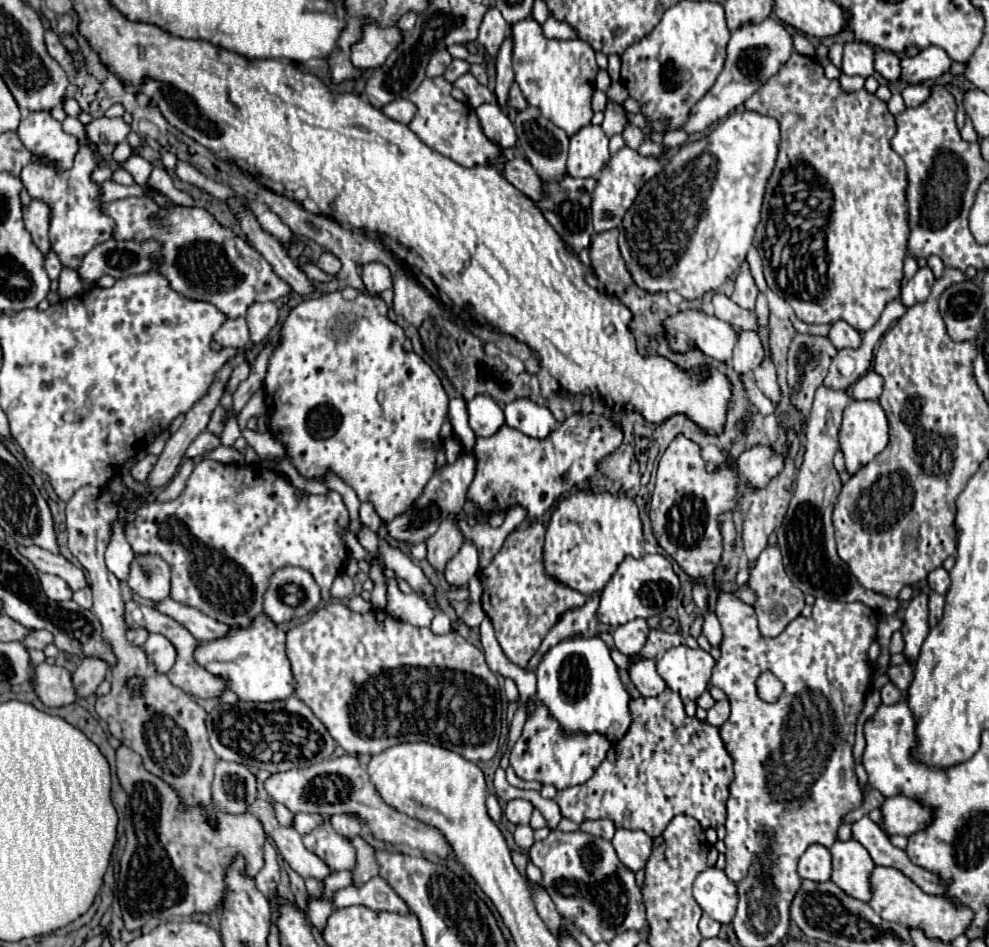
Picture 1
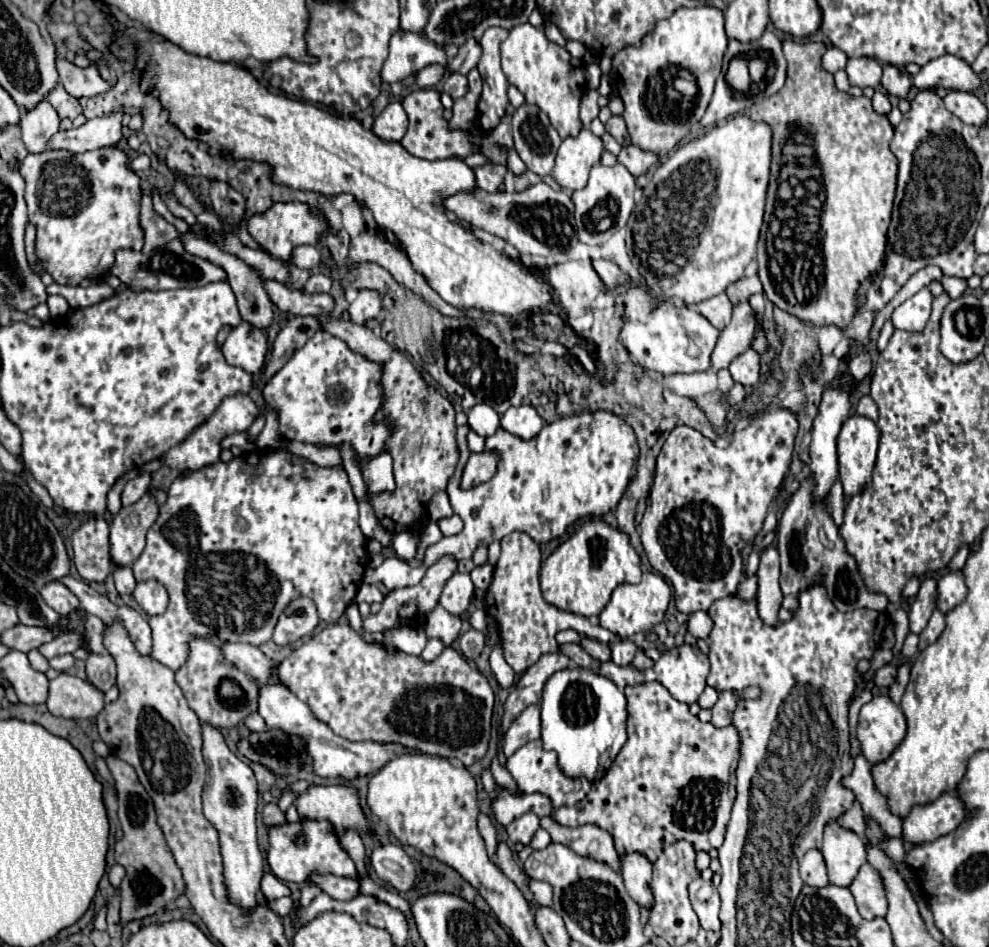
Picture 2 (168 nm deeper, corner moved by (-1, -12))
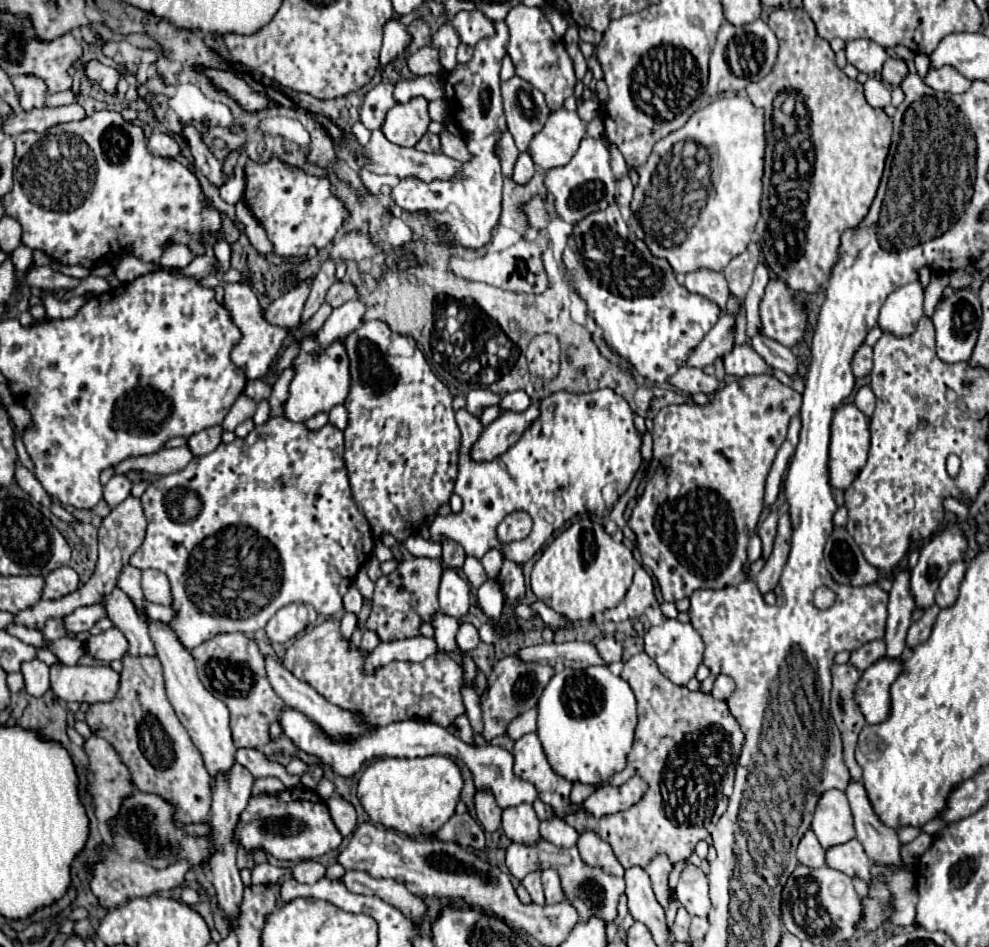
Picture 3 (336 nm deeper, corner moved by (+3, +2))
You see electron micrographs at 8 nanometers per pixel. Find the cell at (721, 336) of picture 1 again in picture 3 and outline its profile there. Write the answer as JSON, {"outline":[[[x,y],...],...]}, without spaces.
{"outline":[[[617,206],[591,214],[575,226],[563,262],[575,272],[575,290],[603,330],[607,346],[625,356],[641,376],[657,384],[667,382],[685,366],[689,354],[719,320],[719,306],[681,286],[669,262],[651,256],[643,242],[631,242]]]}

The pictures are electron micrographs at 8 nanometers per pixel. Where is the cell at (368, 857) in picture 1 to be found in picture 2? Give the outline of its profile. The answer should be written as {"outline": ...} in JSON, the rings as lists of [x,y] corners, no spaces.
{"outline":[[[345,830],[341,834],[341,846],[345,848],[345,852],[351,856],[351,860],[357,864],[357,870],[363,874],[365,872],[365,848],[363,848],[363,842],[359,838],[359,834],[355,830]]]}

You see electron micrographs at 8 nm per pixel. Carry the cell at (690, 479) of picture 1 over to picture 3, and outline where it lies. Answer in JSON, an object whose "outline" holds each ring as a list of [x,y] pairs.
{"outline":[[[767,374],[745,376],[737,382],[721,386],[715,394],[717,396],[713,398],[713,402],[709,402],[705,406],[697,406],[697,404],[693,404],[693,406],[687,406],[687,404],[667,406],[653,418],[653,424],[655,424],[655,430],[653,430],[653,458],[657,460],[657,470],[655,470],[653,478],[647,482],[637,506],[633,508],[633,514],[629,518],[629,528],[637,536],[637,546],[639,546],[643,564],[649,570],[653,570],[653,574],[659,580],[661,594],[663,594],[665,602],[677,602],[681,598],[689,598],[695,590],[701,590],[701,588],[717,590],[717,588],[723,588],[723,586],[731,586],[731,584],[737,584],[743,578],[743,564],[747,560],[747,542],[749,542],[749,534],[757,528],[759,516],[763,512],[763,490],[765,490],[765,480],[767,480],[769,468],[775,460],[775,454],[777,454],[779,446],[785,442],[787,426],[789,426],[791,418],[801,408],[801,394],[791,390],[789,386],[781,384],[777,378],[767,376]]]}

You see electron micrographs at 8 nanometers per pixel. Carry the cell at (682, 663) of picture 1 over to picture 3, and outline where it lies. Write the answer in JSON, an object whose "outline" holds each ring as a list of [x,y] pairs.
{"outline":[[[665,620],[663,626],[651,626],[645,634],[645,652],[655,660],[661,674],[677,686],[685,686],[697,672],[697,666],[703,660],[705,642],[699,638],[699,632],[691,624],[681,624],[679,620]]]}

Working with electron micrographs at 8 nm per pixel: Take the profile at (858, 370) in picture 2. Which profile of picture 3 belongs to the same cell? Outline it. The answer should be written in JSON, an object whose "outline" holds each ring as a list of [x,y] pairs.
{"outline":[[[861,344],[859,350],[857,350],[855,356],[853,356],[851,366],[853,366],[853,374],[855,374],[857,378],[869,374],[869,372],[871,372],[871,366],[873,366],[873,348],[867,346],[867,344]]]}

